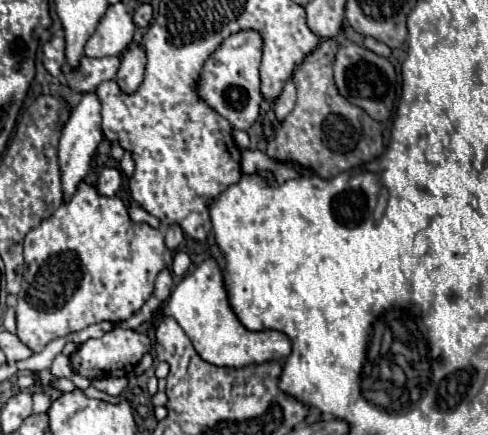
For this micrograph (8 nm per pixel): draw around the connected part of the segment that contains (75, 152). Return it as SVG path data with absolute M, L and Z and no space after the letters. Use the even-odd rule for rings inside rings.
M93 92L85 94L79 106L71 112L69 122L65 124L59 140L59 168L61 168L61 186L63 186L63 202L73 198L73 192L77 192L77 184L81 184L87 174L91 172L91 162L97 154L97 146L103 140L101 132L101 104Z

